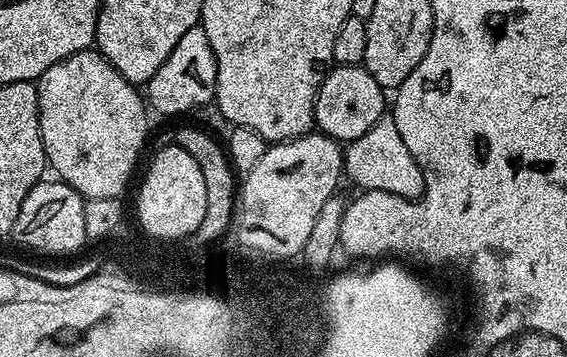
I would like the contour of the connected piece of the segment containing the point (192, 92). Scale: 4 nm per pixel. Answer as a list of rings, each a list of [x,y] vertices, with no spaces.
[[[195,27],[187,30],[175,50],[155,70],[155,74],[147,85],[147,104],[154,113],[161,116],[177,116],[180,112],[192,113],[199,106],[214,103],[217,94],[217,63],[211,50],[211,42],[207,42],[207,34],[202,28]]]

